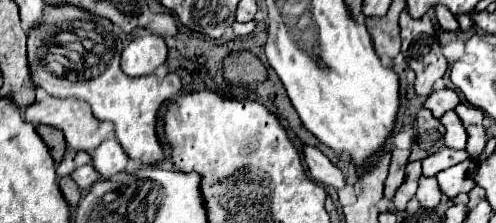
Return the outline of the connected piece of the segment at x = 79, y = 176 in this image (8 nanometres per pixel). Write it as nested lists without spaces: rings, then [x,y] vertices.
[[[84,165],[84,167],[76,169],[74,173],[70,173],[70,177],[76,181],[76,185],[82,191],[88,191],[100,179],[100,173],[96,173],[96,169],[92,165]]]

